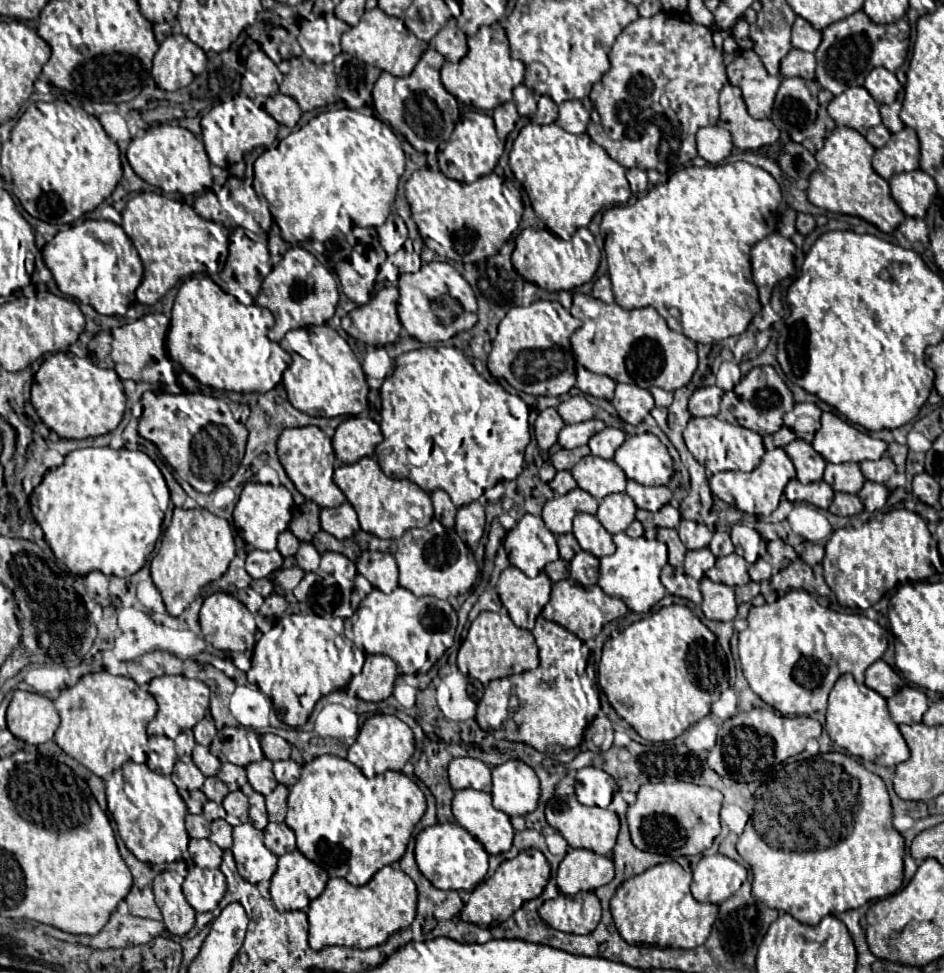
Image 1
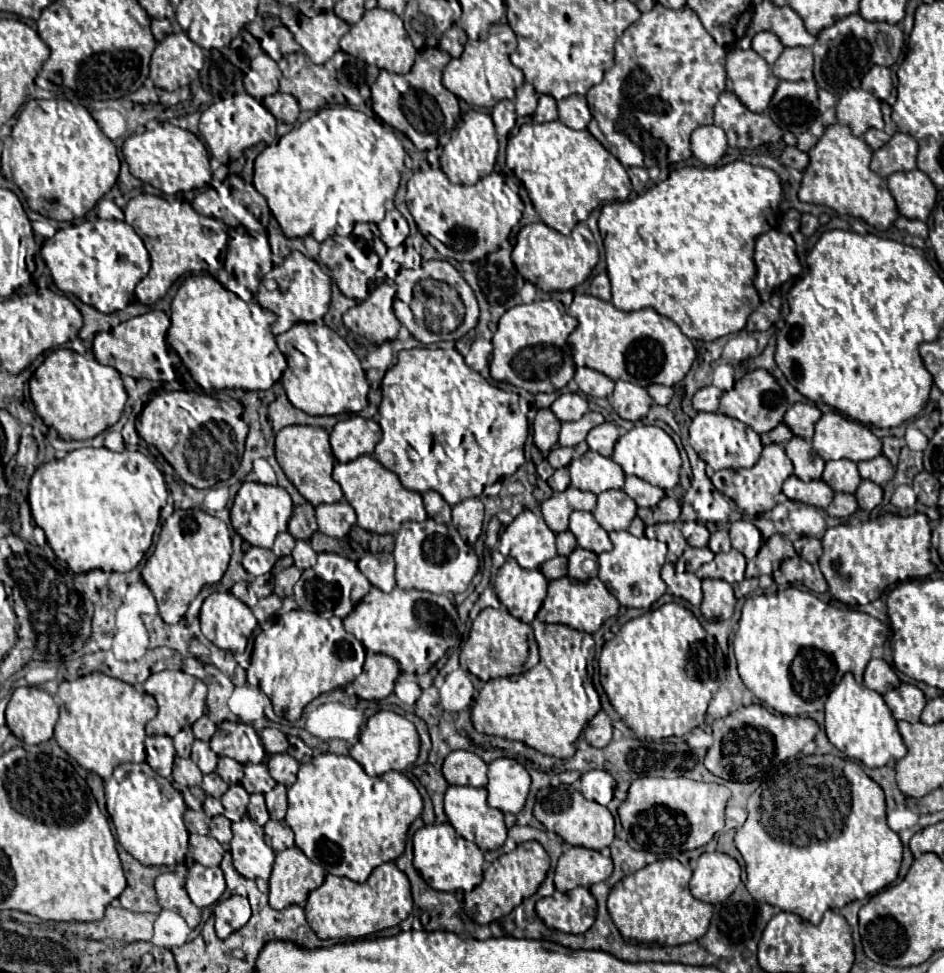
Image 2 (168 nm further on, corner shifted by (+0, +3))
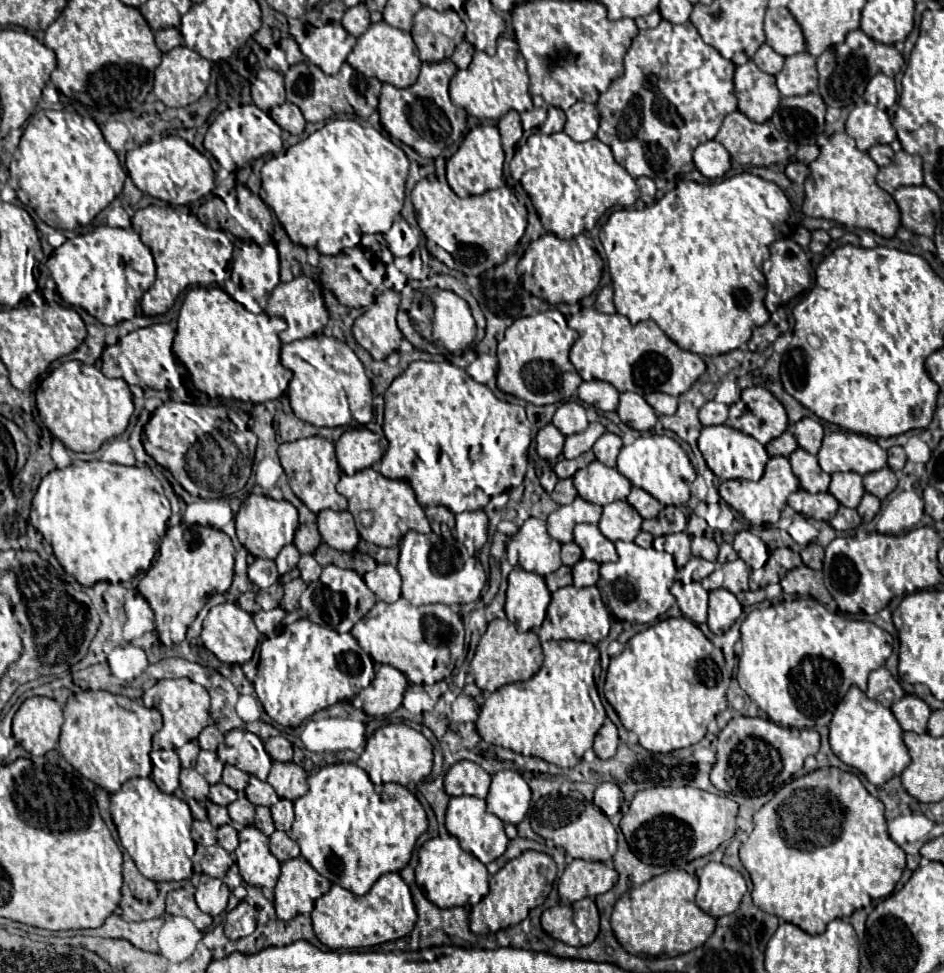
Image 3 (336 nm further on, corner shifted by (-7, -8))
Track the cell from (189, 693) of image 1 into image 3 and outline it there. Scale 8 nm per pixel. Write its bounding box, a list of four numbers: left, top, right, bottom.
[142,680,210,750]

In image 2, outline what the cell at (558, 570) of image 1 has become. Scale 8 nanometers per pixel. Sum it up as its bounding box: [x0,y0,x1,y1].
[541,555,567,581]

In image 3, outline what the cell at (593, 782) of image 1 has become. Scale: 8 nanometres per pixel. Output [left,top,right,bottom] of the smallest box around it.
[594,782,622,816]

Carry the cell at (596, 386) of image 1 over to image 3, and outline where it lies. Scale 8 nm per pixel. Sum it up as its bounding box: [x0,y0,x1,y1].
[578,382,620,410]

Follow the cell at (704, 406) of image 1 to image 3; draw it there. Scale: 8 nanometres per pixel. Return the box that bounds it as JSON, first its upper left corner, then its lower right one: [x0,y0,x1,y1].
[700,400,728,426]

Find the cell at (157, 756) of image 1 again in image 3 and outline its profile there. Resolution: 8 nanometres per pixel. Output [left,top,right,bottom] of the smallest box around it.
[152,750,180,794]

